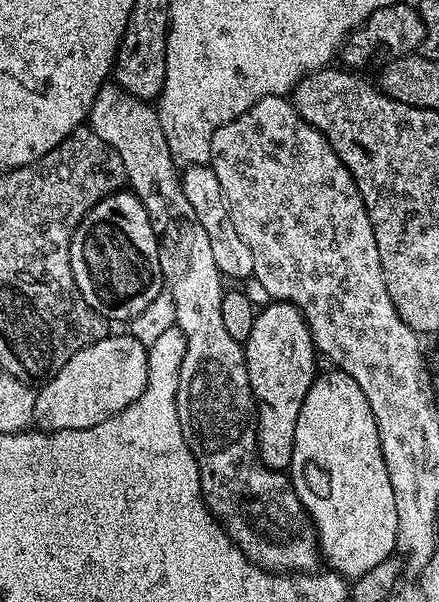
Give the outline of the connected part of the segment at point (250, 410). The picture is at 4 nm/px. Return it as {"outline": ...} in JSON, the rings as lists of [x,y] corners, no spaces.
{"outline":[[[105,83],[97,91],[97,99],[93,99],[89,128],[101,135],[101,139],[105,139],[105,143],[109,143],[109,147],[113,147],[117,155],[121,155],[130,192],[145,207],[155,238],[159,240],[159,262],[163,279],[173,299],[176,326],[183,332],[185,339],[185,359],[181,361],[177,389],[177,413],[181,419],[185,443],[189,443],[189,451],[193,451],[197,459],[203,502],[206,503],[207,510],[231,536],[235,546],[260,569],[266,569],[269,573],[309,573],[318,570],[321,554],[315,524],[299,502],[288,474],[270,469],[259,457],[255,438],[257,410],[249,383],[247,354],[241,342],[233,339],[229,331],[225,331],[225,322],[221,316],[225,279],[219,272],[217,262],[213,260],[209,235],[205,235],[205,227],[201,227],[197,211],[193,211],[189,199],[185,199],[181,173],[169,151],[169,143],[165,143],[165,131],[161,131],[161,119],[156,106],[129,95],[120,85]]]}

